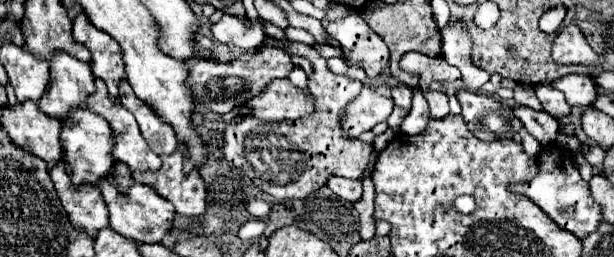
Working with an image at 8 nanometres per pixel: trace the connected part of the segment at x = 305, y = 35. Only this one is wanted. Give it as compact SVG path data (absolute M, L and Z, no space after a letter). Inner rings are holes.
M287 28L285 34L287 34L287 38L289 38L291 42L303 42L303 44L307 44L307 46L313 46L313 44L315 44L315 38L313 38L307 30L301 30L301 28Z

